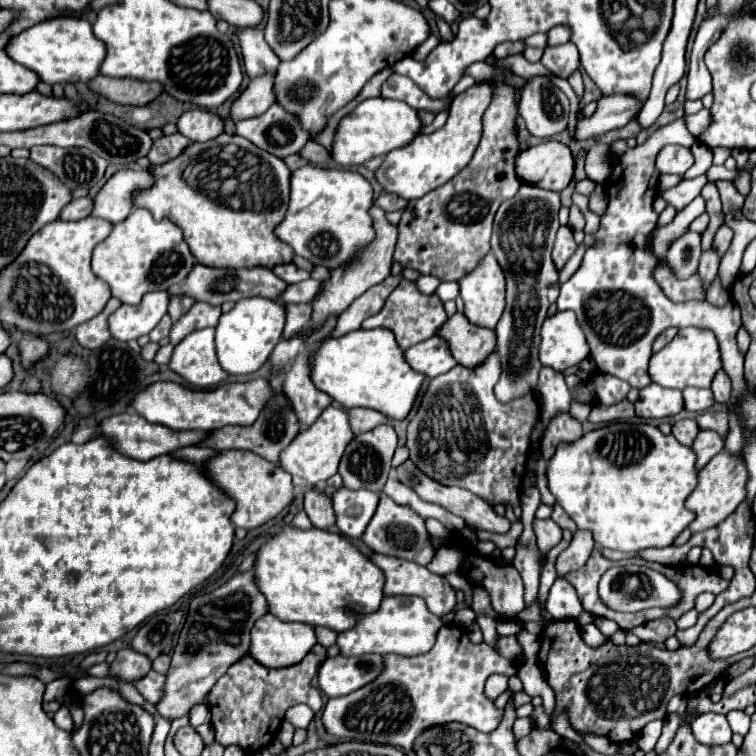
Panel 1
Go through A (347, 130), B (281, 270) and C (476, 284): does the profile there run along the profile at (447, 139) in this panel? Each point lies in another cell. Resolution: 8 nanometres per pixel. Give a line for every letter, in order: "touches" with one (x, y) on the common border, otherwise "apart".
A: touches (402, 146)
B: apart
C: apart

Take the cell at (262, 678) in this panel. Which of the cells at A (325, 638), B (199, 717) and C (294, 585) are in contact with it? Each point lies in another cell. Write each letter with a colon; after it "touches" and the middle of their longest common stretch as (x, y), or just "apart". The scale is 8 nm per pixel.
A: touches (322, 645)
B: touches (209, 711)
C: apart

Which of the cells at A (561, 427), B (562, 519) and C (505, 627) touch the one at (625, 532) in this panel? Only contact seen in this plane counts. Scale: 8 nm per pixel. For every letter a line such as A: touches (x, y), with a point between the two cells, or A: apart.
A: touches (563, 441)
B: touches (568, 515)
C: apart

